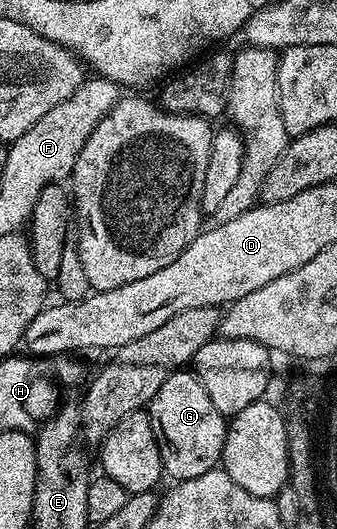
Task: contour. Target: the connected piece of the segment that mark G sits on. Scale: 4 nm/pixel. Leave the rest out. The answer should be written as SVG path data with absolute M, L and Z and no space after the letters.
M193 372L173 373L150 400L148 412L167 478L174 477L170 479L175 482L196 479L196 475L204 475L221 462L228 421L216 411L208 391L204 391Z

